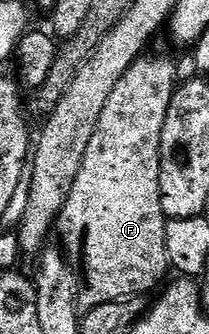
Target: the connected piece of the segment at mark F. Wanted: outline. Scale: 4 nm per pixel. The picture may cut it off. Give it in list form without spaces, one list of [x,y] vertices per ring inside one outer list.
[[[149,52],[135,60],[135,64],[122,76],[119,84],[115,84],[111,96],[107,96],[107,104],[87,144],[83,164],[75,176],[69,199],[61,209],[59,219],[60,245],[68,261],[73,264],[81,262],[80,286],[77,290],[78,311],[84,312],[99,304],[148,295],[148,290],[156,291],[157,281],[165,273],[170,273],[165,243],[167,219],[161,210],[159,168],[163,120],[167,118],[167,108],[173,99],[175,83],[178,81],[176,78],[177,66],[171,59],[160,58]]]

